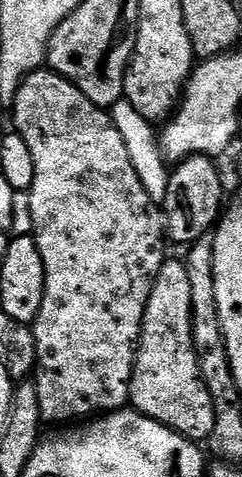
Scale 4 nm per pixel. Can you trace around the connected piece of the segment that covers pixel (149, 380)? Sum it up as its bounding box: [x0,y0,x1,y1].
[129,261,216,443]

